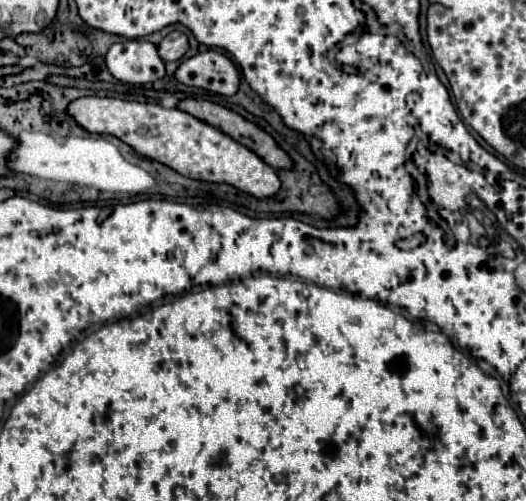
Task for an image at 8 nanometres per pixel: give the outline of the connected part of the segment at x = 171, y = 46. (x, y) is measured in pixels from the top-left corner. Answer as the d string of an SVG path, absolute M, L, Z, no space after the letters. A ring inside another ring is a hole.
M182 31L168 33L158 45L158 53L164 61L178 61L188 51L188 37Z

